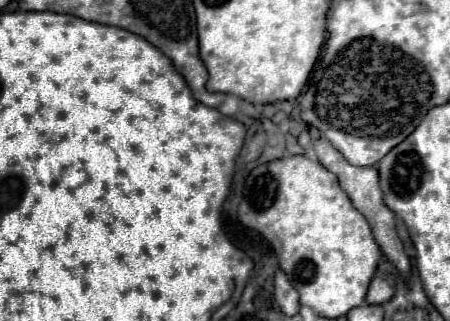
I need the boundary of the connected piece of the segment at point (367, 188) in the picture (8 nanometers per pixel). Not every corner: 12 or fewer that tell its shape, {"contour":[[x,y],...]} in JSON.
{"contour":[[324,138],[314,142],[318,162],[368,220],[374,240],[410,276],[410,258],[396,234],[374,166],[350,166]]}

